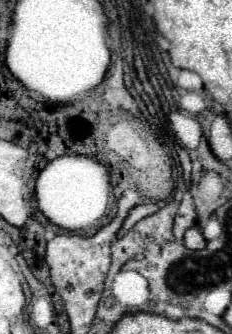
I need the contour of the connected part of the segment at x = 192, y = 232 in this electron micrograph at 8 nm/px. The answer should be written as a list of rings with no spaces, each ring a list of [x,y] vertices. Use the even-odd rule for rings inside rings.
[[[195,226],[185,232],[183,242],[185,242],[185,246],[187,246],[189,250],[203,250],[203,248],[207,246],[207,240],[203,238],[203,234],[201,234]]]

